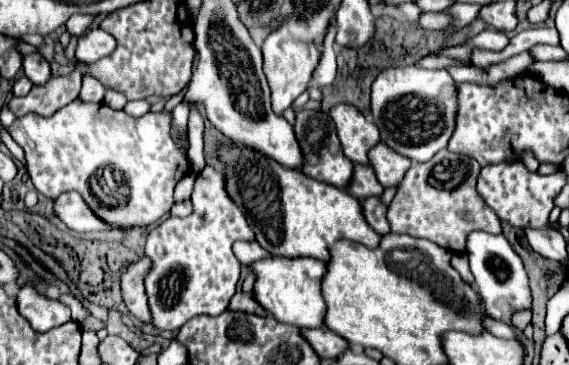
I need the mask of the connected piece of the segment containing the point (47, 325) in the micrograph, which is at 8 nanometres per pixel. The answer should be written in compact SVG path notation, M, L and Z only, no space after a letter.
M25 286L19 290L17 308L19 308L19 314L27 318L27 322L37 332L47 332L71 320L69 306L61 304L59 300L49 300L35 294L31 286Z

